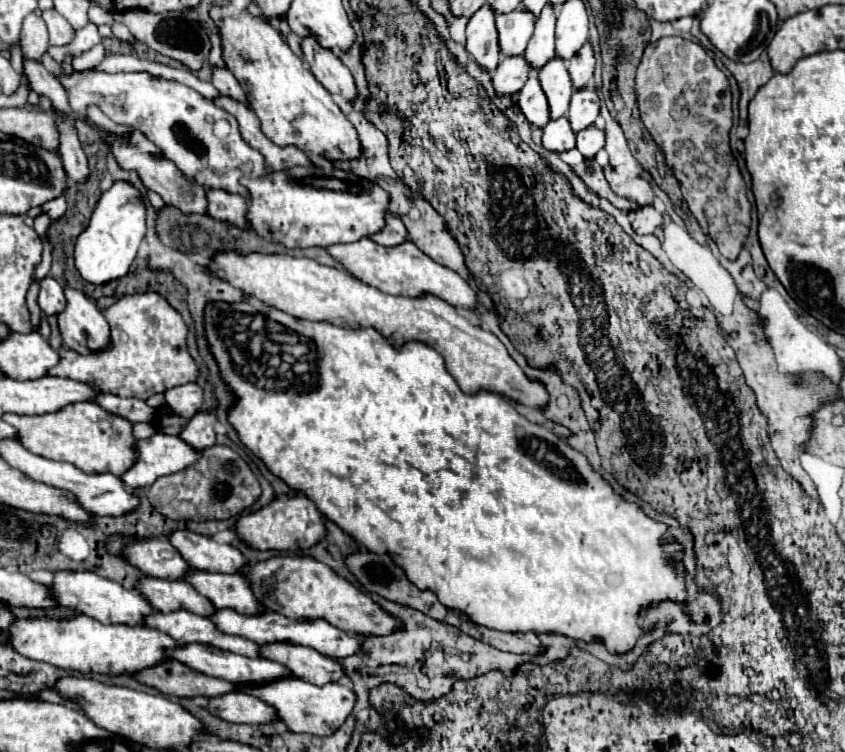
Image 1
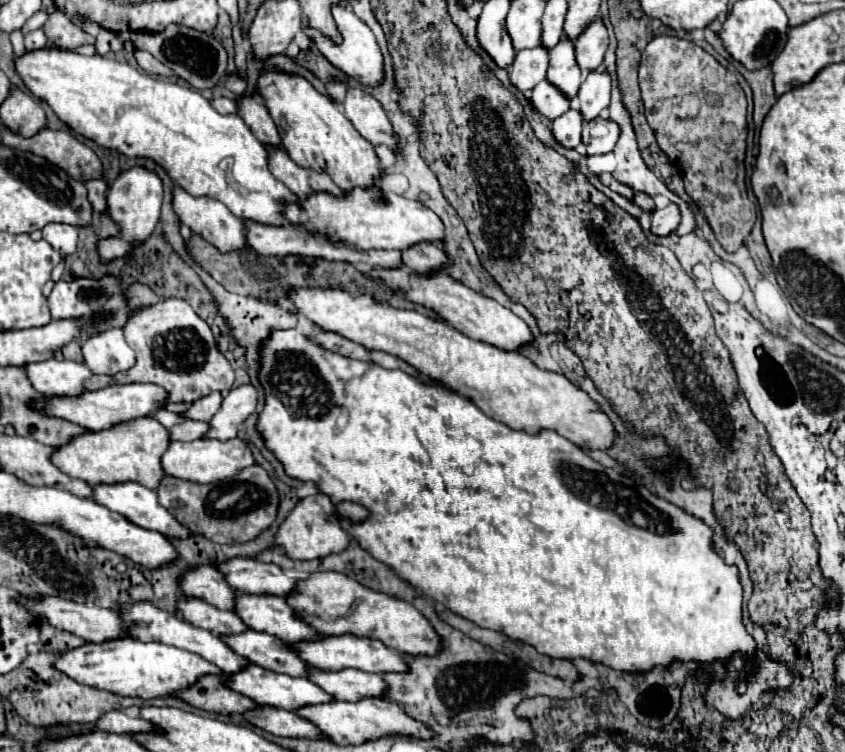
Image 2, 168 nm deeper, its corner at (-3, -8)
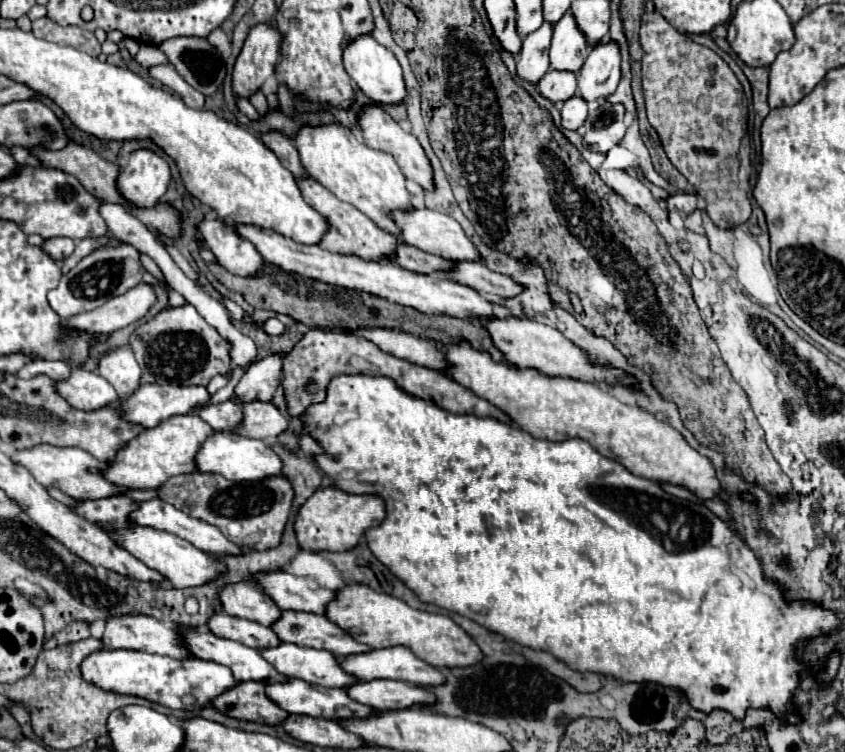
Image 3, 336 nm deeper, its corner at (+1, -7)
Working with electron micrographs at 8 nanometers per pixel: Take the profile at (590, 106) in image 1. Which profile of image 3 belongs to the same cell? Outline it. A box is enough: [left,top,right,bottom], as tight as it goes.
[576,41,620,103]

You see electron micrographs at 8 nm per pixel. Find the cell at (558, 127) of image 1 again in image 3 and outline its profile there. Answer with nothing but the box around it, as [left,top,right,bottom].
[560,97,588,131]

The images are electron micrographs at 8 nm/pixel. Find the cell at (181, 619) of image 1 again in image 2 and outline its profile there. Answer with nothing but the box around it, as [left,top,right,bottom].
[220,630,310,678]

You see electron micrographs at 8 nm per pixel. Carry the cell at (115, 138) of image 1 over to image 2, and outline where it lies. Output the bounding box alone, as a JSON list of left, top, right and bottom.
[174,186,248,254]

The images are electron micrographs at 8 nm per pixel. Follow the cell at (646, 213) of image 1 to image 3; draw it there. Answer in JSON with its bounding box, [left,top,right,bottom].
[666,193,698,217]

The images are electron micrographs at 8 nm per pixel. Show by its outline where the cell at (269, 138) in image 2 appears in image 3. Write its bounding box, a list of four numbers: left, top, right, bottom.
[260,131,306,177]

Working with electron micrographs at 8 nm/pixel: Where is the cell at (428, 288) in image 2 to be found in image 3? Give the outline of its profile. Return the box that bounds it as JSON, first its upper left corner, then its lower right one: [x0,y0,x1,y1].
[474,317,634,385]

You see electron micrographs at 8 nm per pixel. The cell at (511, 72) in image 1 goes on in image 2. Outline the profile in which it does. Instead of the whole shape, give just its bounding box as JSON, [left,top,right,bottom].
[510,46,548,90]

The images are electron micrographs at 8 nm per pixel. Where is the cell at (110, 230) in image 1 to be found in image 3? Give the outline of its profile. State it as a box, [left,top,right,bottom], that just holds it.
[116,149,170,209]

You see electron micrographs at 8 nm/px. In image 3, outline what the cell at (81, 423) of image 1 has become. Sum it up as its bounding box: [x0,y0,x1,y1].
[90,415,214,489]

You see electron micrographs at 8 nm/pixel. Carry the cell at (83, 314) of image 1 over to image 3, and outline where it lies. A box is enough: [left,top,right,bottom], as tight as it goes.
[98,347,140,397]

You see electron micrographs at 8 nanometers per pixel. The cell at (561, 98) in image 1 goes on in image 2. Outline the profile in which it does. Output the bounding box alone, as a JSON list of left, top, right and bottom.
[548,36,582,98]

